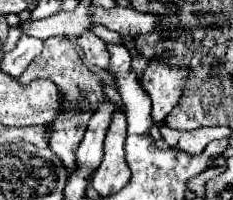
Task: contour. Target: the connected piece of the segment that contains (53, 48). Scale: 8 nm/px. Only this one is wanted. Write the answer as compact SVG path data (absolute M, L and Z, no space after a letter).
M71 37L45 39L43 53L19 77L21 85L27 85L33 79L53 81L57 85L57 89L61 89L61 97L65 97L65 105L61 105L61 113L57 113L57 121L53 121L53 125L47 125L49 127L49 147L59 155L63 165L69 171L73 171L75 169L75 151L85 135L89 117L93 115L93 109L97 109L97 105L101 105L101 101L107 101L107 95L103 91L105 83L81 61L77 43Z

